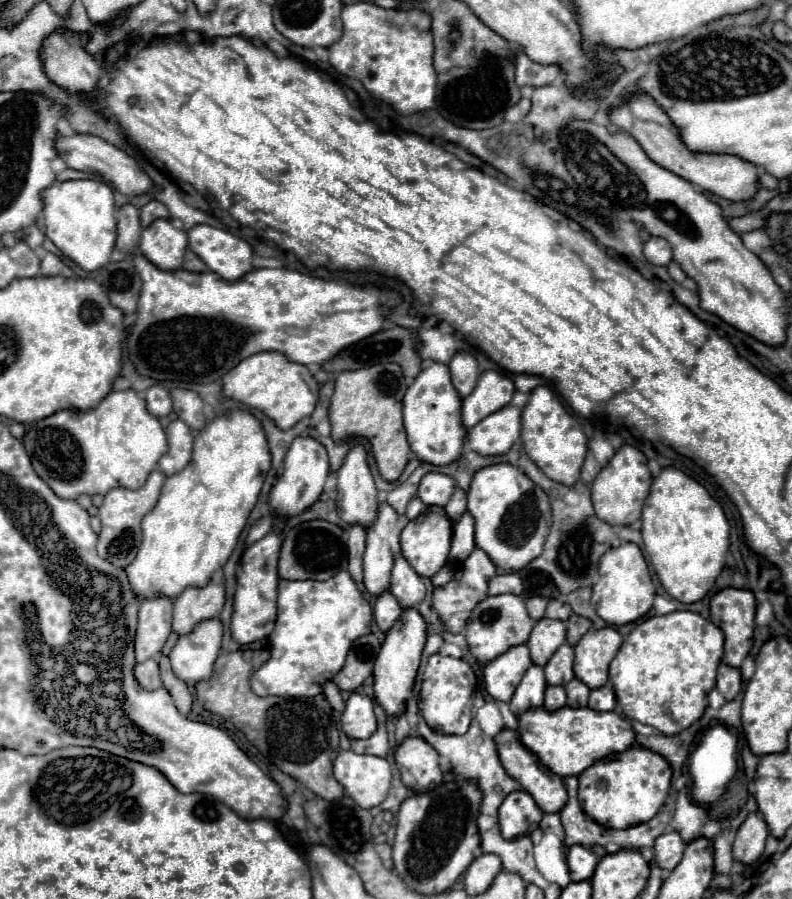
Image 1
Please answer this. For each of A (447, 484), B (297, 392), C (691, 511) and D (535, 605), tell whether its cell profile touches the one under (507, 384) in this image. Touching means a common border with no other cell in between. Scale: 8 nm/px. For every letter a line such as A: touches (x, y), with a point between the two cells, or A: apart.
A: apart
B: apart
C: apart
D: apart

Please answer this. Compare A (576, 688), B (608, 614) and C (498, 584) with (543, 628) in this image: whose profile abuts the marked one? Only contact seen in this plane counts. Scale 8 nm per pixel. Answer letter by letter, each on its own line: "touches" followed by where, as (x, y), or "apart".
A: apart
B: apart
C: apart

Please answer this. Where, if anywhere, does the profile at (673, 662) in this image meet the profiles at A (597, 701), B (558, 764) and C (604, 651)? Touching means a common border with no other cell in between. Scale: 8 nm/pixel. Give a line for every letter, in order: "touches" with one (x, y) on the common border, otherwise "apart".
A: touches (614, 693)
B: touches (625, 716)
C: touches (612, 659)

